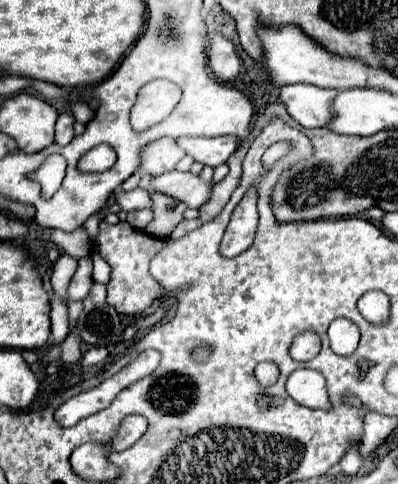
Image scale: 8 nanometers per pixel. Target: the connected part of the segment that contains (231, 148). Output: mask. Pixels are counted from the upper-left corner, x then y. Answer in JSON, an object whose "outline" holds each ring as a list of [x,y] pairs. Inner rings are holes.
{"outline":[[[178,137],[176,145],[186,151],[194,161],[218,167],[236,151],[238,143],[234,137]]]}

